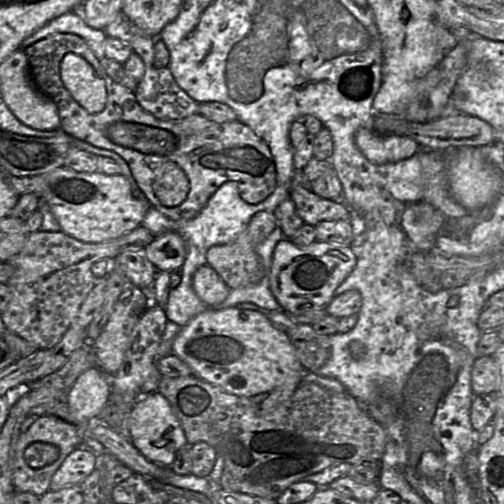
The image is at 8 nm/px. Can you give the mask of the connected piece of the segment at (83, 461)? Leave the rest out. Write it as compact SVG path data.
M82 443L63 461L53 475L49 491L58 491L67 486L80 484L97 467L97 457Z

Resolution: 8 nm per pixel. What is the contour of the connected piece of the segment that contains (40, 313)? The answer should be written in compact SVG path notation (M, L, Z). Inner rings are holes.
M139 225L118 238L98 243L80 241L62 230L55 232L40 230L31 233L22 250L7 261L15 270L7 282L11 291L11 299L7 308L2 312L5 326L3 338L12 352L22 359L37 350L53 348L72 325L87 295L98 281L92 272L93 264L101 259L115 259L120 252L130 246L146 247L155 237L156 235L143 225Z

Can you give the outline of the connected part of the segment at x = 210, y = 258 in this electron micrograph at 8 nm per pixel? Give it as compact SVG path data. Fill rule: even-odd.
M258 211L251 218L247 228L233 241L214 245L207 251L207 264L214 268L230 289L253 286L263 278L263 265L256 249L275 229L277 219L274 211Z

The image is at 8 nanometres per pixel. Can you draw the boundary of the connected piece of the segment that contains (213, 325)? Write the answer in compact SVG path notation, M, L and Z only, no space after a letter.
M212 307L195 316L176 336L173 353L198 377L237 396L269 393L291 372L304 370L287 333L276 328L266 314L238 307Z

